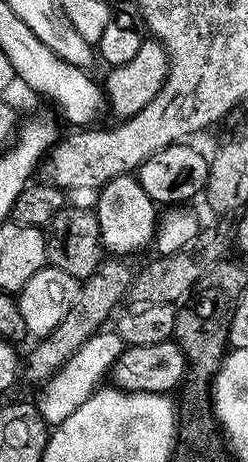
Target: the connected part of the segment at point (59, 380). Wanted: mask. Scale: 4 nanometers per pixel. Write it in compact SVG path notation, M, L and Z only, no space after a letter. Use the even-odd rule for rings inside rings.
M109 329L98 330L98 333L87 339L79 351L75 353L56 372L46 380L38 389L37 397L34 396L33 402L36 409L43 419L52 428L57 428L63 423L64 419L81 407L86 399L102 384L101 379L115 367L113 366L119 357L127 351L127 344L124 339L116 332L116 330Z

